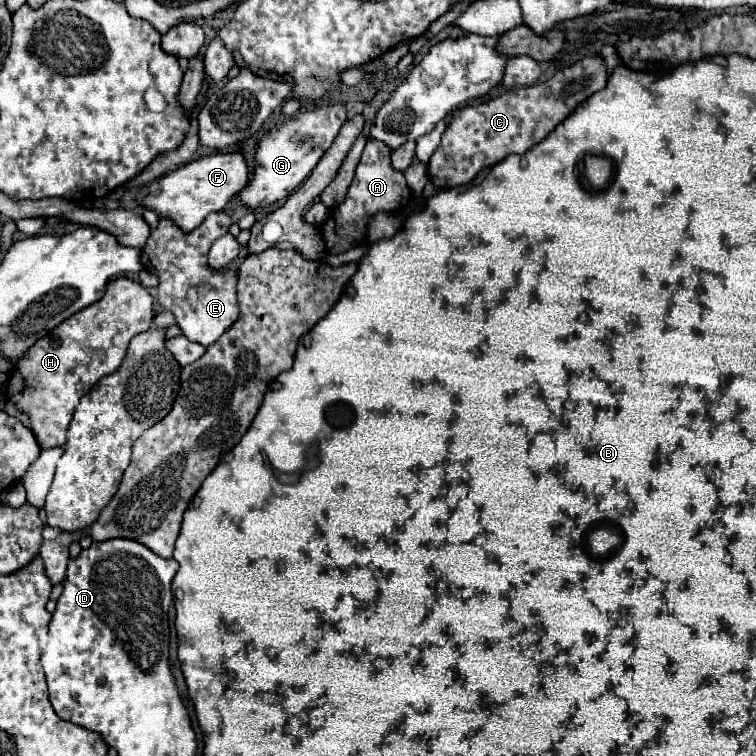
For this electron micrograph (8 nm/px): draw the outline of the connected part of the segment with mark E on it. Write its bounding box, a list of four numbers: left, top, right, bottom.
[141,212,239,346]

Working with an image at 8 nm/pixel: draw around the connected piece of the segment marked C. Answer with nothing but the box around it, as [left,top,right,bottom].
[429,56,609,188]

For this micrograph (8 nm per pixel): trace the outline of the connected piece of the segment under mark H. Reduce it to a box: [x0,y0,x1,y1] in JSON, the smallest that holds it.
[7,278,153,448]

